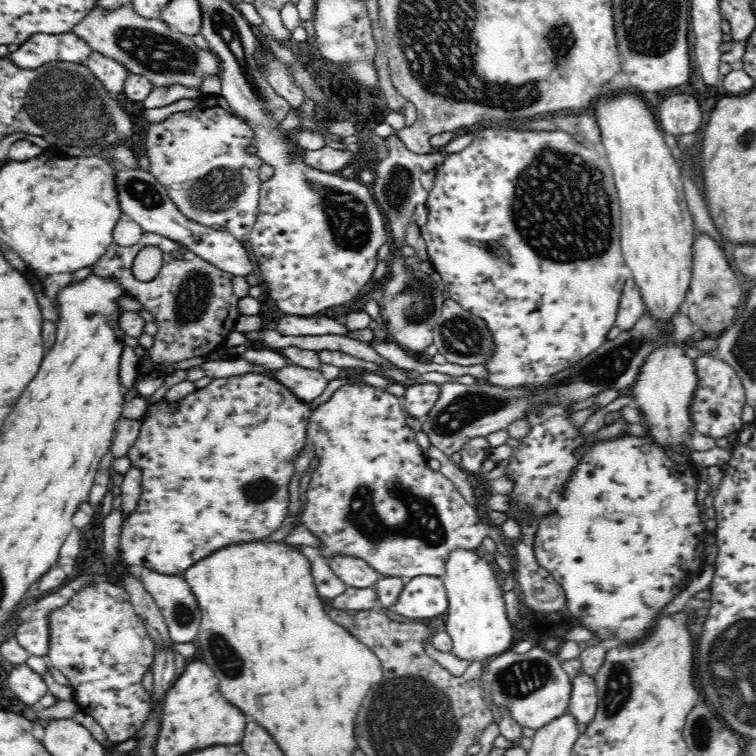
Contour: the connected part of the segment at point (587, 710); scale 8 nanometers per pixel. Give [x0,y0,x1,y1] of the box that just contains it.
[568,673,598,725]

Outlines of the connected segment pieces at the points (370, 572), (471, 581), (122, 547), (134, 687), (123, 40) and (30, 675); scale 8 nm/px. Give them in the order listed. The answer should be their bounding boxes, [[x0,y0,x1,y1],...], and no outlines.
[[327,555,380,589],[442,548,511,663],[118,374,309,575],[46,582,155,742],[72,6,221,96],[7,663,48,707]]

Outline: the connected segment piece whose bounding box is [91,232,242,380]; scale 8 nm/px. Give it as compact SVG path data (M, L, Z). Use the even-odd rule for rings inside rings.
M143 232L140 242L134 246L112 243L100 260L91 266L91 274L116 281L124 289L124 294L137 300L142 308L152 314L157 331L152 336L151 347L138 352L140 359L136 379L144 379L156 372L166 380L176 372L176 369L167 371L175 363L203 358L221 350L228 334L234 331L236 319L242 314L238 309L239 298L234 294L230 273L210 265L186 247L159 234ZM146 245L158 246L163 252L162 268L150 282L139 281L133 275L133 260L140 248Z

